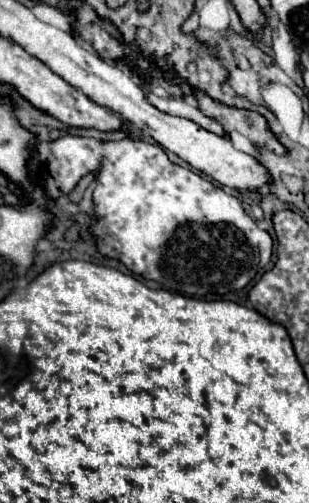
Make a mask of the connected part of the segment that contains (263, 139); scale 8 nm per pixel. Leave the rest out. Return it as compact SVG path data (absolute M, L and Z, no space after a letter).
M197 99L199 109L217 119L227 131L239 131L245 137L249 137L255 145L261 143L261 147L269 147L269 151L285 151L273 135L269 135L269 127L265 127L265 117L255 113L255 111L245 111L245 109L231 109L231 107L221 107L221 103L213 103L213 99Z

